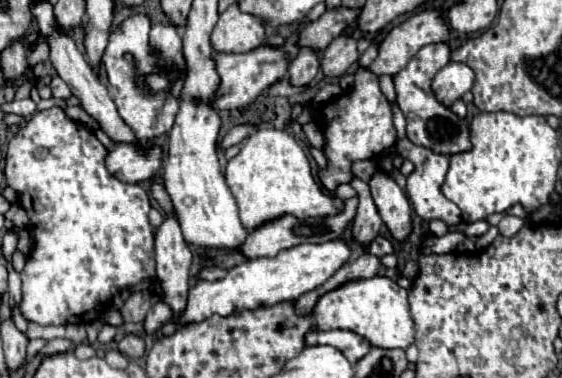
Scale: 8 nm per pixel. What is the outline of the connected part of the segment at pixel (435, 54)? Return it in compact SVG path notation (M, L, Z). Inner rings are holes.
M445 42L441 44L429 44L423 46L411 60L409 64L397 72L393 76L395 82L395 90L397 90L397 104L407 120L407 138L417 144L417 146L425 146L431 150L437 150L439 154L455 154L455 152L463 152L471 148L469 142L469 126L465 120L459 120L449 108L445 108L443 104L439 104L433 98L431 92L431 80L435 78L435 74L449 64L449 46Z

